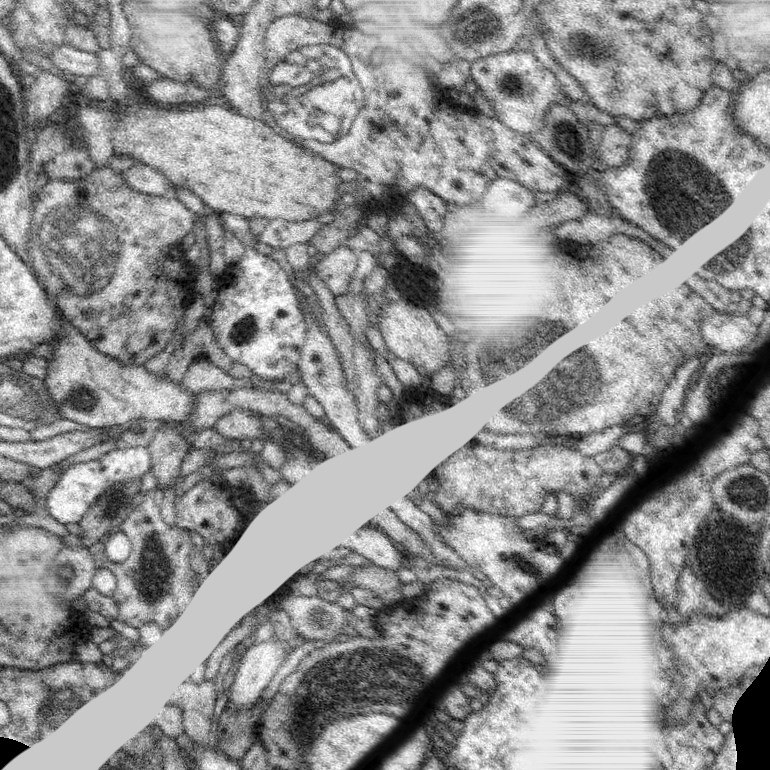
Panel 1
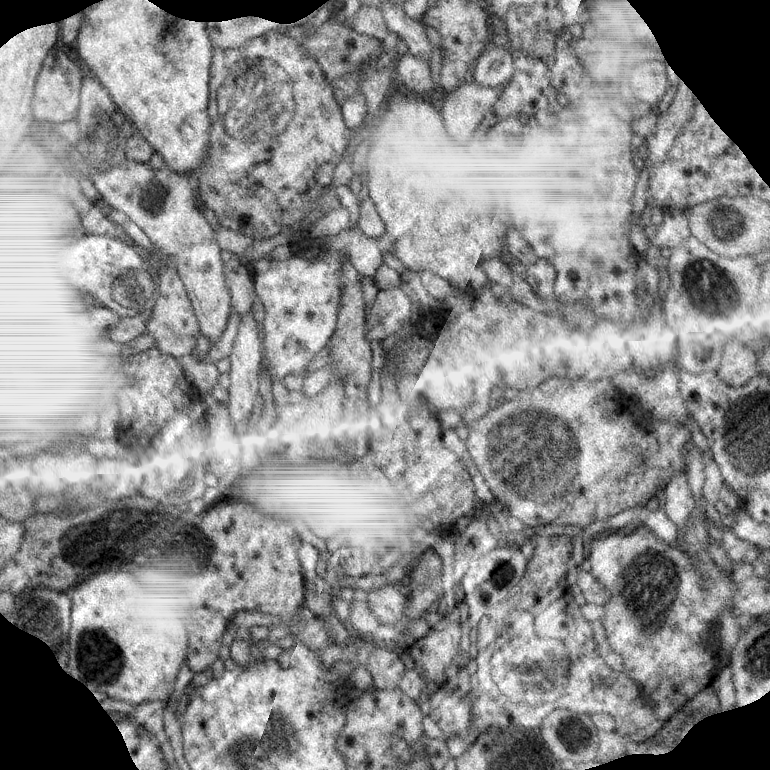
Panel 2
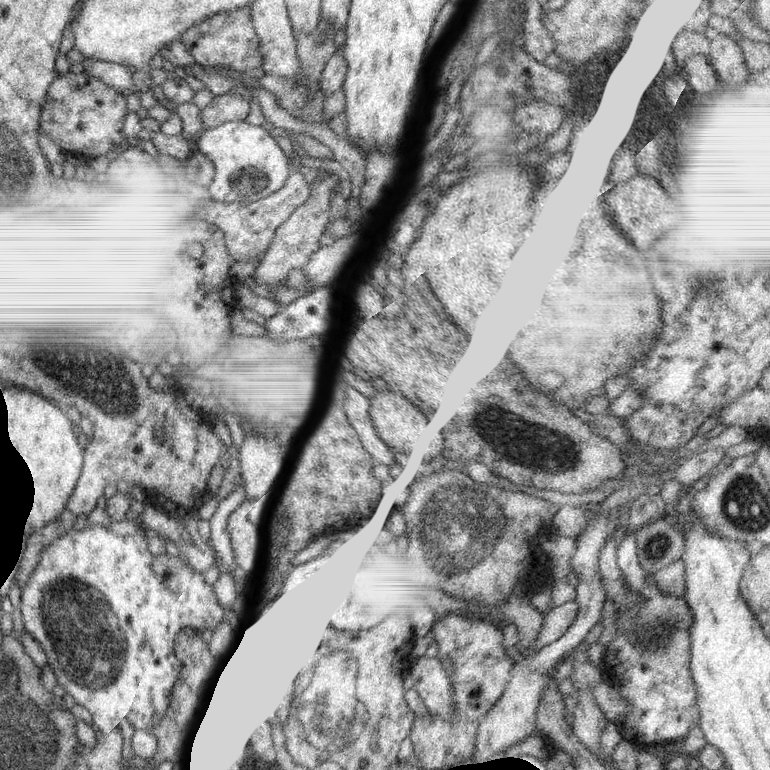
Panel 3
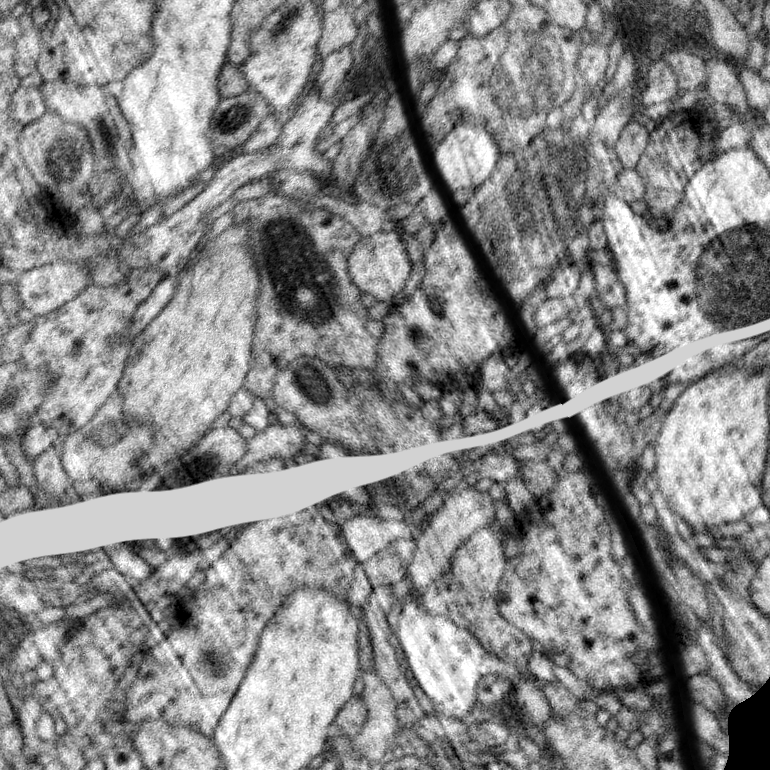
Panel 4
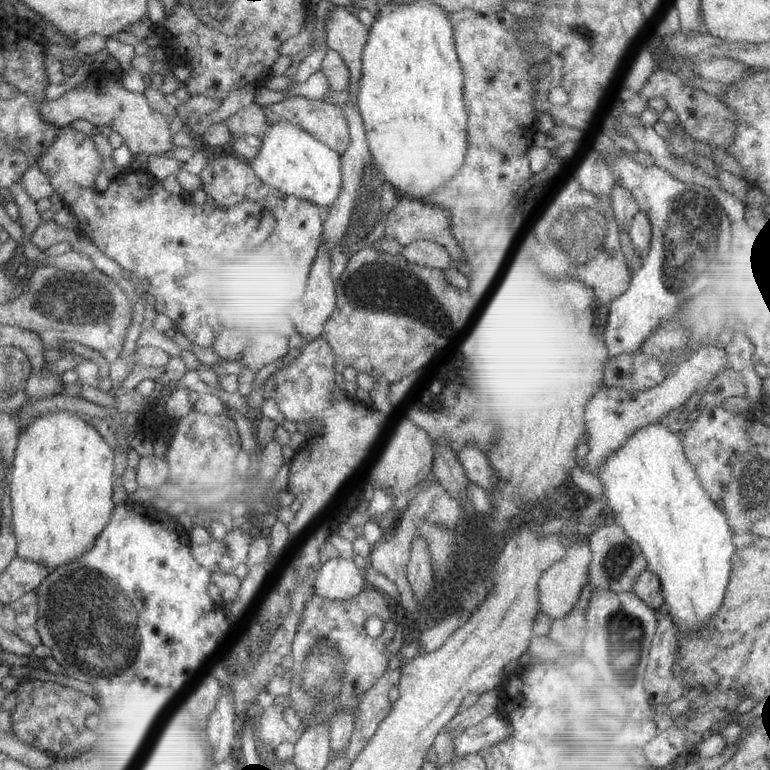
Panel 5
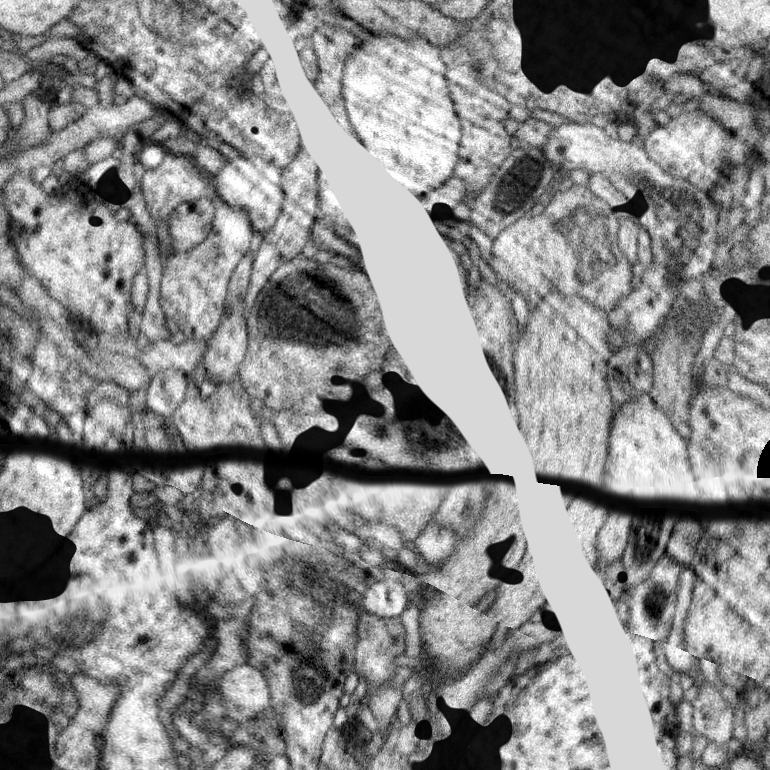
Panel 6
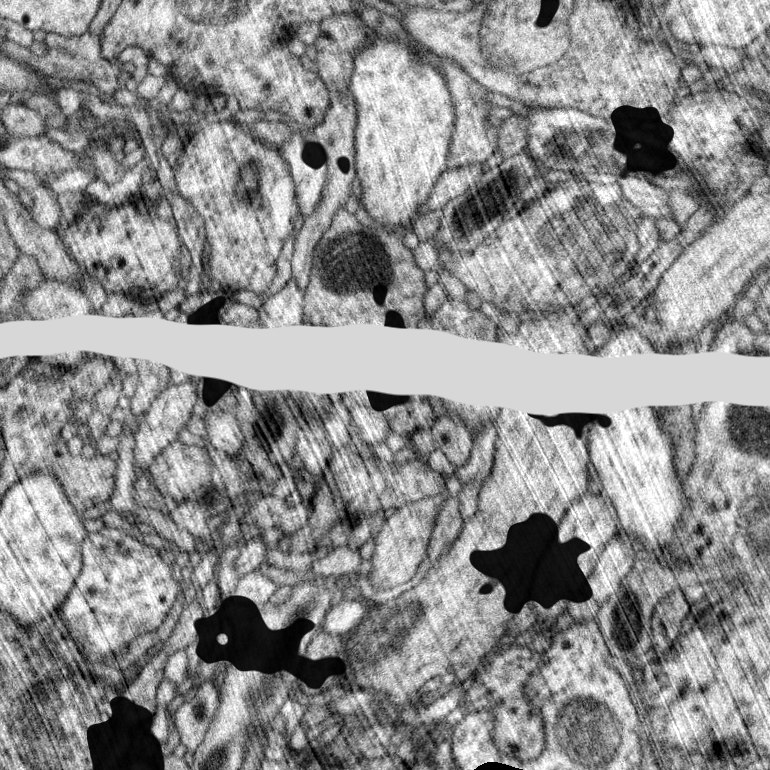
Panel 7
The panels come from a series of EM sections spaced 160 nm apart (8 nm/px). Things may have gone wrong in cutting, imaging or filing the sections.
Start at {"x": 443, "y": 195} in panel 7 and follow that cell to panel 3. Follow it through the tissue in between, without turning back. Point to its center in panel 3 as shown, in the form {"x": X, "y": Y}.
{"x": 328, "y": 263}

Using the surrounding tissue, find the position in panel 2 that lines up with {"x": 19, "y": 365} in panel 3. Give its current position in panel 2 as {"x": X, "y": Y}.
{"x": 79, "y": 574}

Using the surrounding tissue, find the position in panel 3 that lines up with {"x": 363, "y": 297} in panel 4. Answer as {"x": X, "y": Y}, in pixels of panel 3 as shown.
{"x": 390, "y": 401}

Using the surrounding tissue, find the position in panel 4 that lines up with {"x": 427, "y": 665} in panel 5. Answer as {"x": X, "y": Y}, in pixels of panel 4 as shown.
{"x": 419, "y": 57}

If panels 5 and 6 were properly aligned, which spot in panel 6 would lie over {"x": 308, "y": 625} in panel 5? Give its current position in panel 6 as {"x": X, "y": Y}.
{"x": 358, "y": 647}

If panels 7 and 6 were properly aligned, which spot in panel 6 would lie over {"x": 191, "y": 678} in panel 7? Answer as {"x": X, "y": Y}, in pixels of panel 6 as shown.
{"x": 229, "y": 647}

